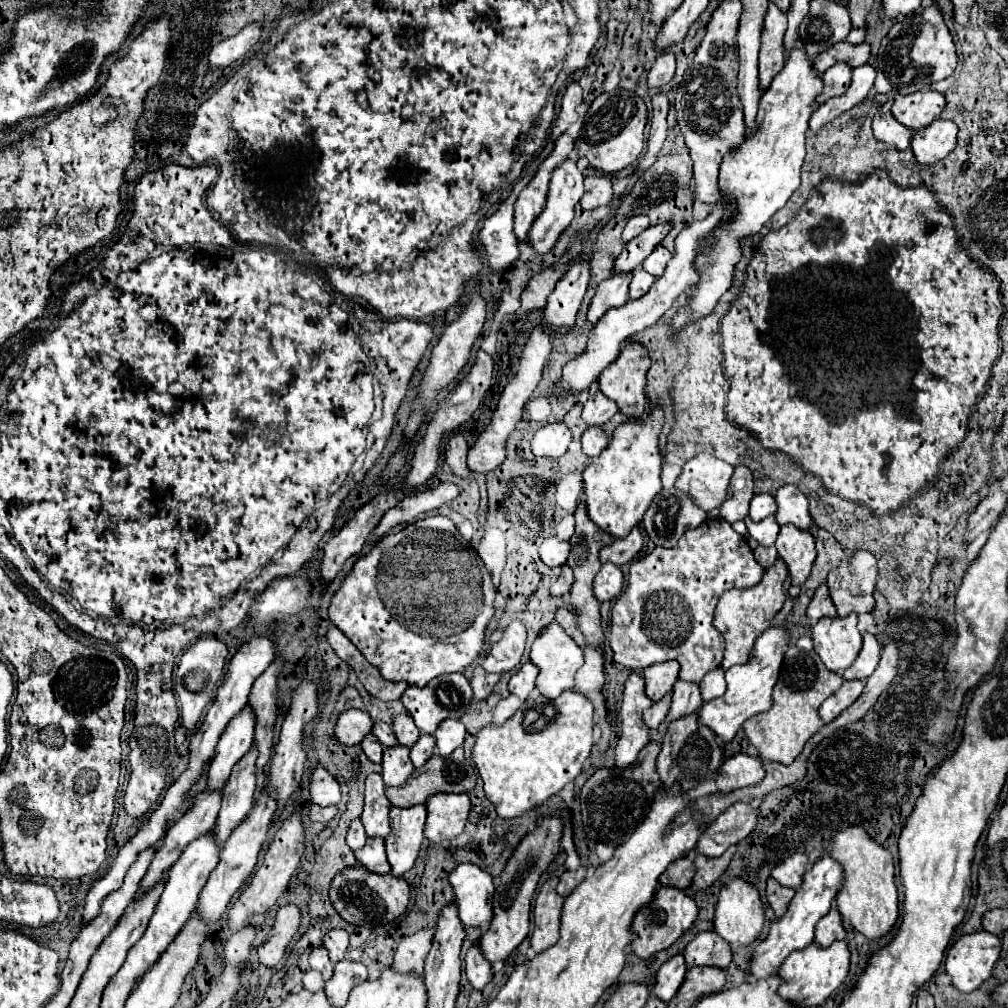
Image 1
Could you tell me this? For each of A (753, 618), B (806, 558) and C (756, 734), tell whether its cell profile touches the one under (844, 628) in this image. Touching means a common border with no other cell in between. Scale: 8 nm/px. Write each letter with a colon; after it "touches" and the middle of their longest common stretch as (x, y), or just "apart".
A: apart
B: apart
C: touches (824, 663)

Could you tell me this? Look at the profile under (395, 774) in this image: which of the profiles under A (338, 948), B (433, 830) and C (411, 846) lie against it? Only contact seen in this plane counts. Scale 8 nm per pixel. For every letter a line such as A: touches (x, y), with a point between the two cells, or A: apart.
A: apart
B: apart
C: apart

